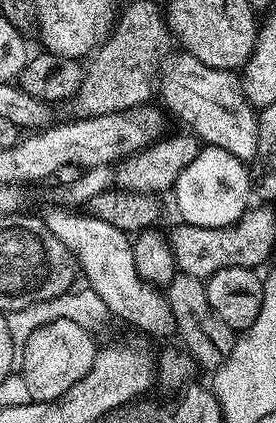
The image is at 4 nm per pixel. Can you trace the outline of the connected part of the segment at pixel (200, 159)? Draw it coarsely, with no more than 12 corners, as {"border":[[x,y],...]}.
{"border":[[200,147],[173,189],[182,223],[235,224],[253,200],[248,165]]}

